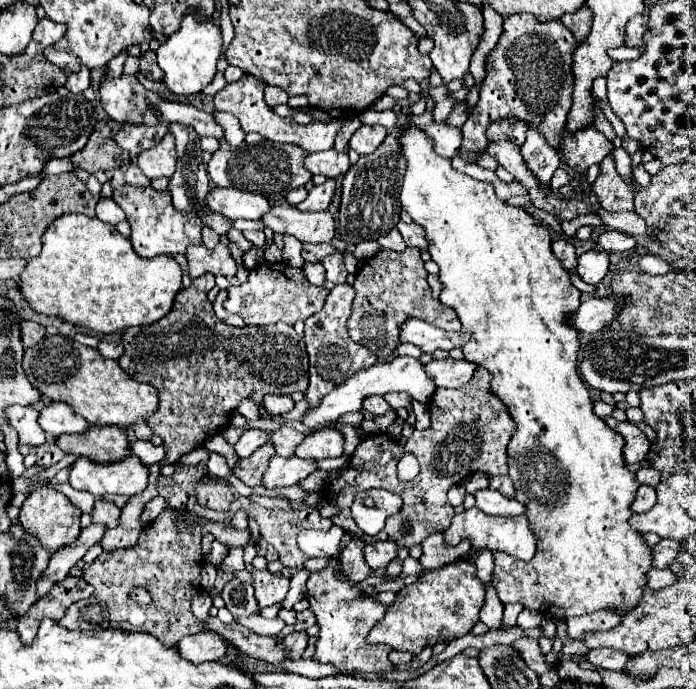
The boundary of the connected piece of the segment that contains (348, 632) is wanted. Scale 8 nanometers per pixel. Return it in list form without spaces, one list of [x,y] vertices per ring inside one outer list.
[[[332,565],[324,567],[318,573],[312,573],[306,585],[308,585],[306,599],[310,601],[310,609],[314,611],[318,627],[320,627],[316,651],[314,651],[316,661],[330,663],[340,673],[354,673],[354,671],[356,673],[388,673],[394,669],[394,665],[388,659],[388,653],[392,651],[390,645],[368,645],[366,643],[368,631],[388,611],[384,603],[380,603],[372,595],[362,597],[362,591],[354,583],[340,581]]]

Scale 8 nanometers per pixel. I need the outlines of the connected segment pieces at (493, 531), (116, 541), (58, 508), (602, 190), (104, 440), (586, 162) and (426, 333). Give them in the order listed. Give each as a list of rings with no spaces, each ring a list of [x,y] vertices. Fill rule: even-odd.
[[[472,507],[472,509],[464,509],[462,513],[454,515],[452,525],[442,535],[444,535],[446,545],[450,545],[450,547],[468,539],[474,551],[482,551],[482,549],[488,549],[492,553],[500,551],[500,553],[512,555],[512,557],[522,559],[522,561],[530,561],[534,557],[534,551],[536,551],[536,539],[532,537],[526,515],[510,517],[510,519],[508,517],[492,517],[492,515],[486,515],[484,511],[480,511],[478,507]]]
[[[156,463],[156,465],[150,465],[150,477],[148,477],[148,487],[144,493],[132,497],[124,507],[122,507],[122,517],[120,517],[120,523],[110,529],[110,533],[106,533],[104,541],[102,541],[102,549],[104,551],[116,551],[116,549],[128,549],[128,547],[134,547],[136,541],[138,541],[138,535],[142,531],[142,521],[140,521],[140,515],[144,511],[144,505],[158,495],[156,491],[156,479],[160,475],[160,467],[164,463]]]
[[[42,487],[42,491],[34,491],[34,495],[28,495],[20,515],[18,515],[18,523],[30,533],[34,535],[40,545],[44,549],[48,549],[50,553],[56,553],[58,549],[72,545],[78,535],[80,535],[80,511],[68,503],[66,497],[58,495],[58,491],[46,491],[46,487]]]
[[[606,157],[600,163],[600,175],[594,182],[592,190],[600,201],[600,207],[606,211],[634,209],[634,189],[620,179],[612,157]]]
[[[92,427],[86,435],[62,435],[56,443],[64,453],[84,455],[96,463],[116,463],[130,455],[128,433],[120,427]]]
[[[588,127],[586,131],[576,131],[574,135],[568,133],[568,129],[562,133],[562,155],[566,163],[578,173],[584,175],[590,165],[600,163],[606,155],[612,155],[614,145],[594,127]]]
[[[408,319],[400,325],[400,343],[412,343],[422,353],[434,353],[436,349],[454,349],[462,345],[466,335],[462,333],[446,333],[434,325],[428,325],[420,319]]]

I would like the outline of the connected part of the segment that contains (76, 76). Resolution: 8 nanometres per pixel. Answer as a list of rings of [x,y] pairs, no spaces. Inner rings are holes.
[[[82,67],[78,73],[68,73],[66,85],[64,85],[70,93],[82,93],[84,89],[90,87],[90,69]]]

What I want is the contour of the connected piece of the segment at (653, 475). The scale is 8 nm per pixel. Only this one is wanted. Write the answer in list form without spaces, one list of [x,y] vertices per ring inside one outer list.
[[[646,467],[646,469],[640,469],[636,473],[636,479],[640,485],[650,485],[650,487],[656,487],[658,483],[658,471],[652,469],[652,467]]]

